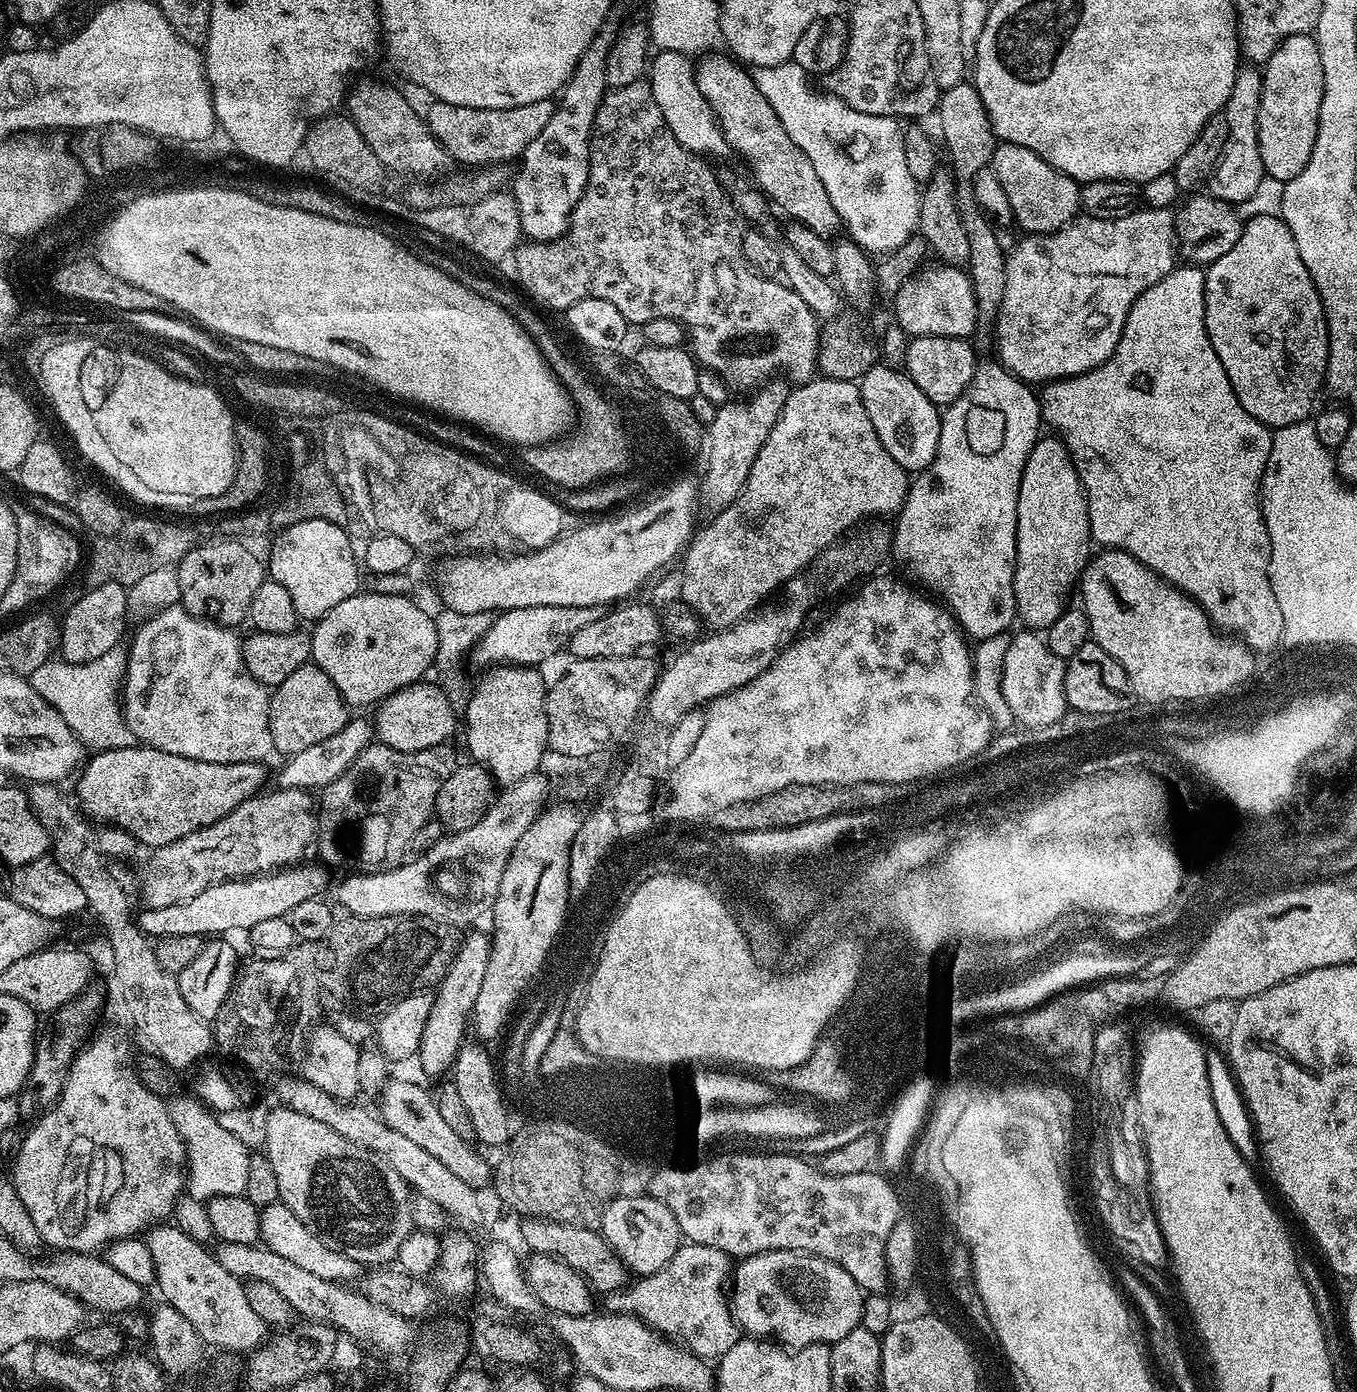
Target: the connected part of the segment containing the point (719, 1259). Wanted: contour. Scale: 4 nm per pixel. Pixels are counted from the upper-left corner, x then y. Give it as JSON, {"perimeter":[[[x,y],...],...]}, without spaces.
{"perimeter":[[[684,1242],[662,1270],[649,1276],[641,1276],[635,1281],[637,1284],[629,1283],[618,1292],[607,1293],[603,1297],[604,1308],[609,1313],[636,1316],[653,1331],[663,1334],[668,1340],[683,1346],[693,1355],[712,1362],[724,1356],[726,1350],[730,1350],[730,1346],[734,1346],[738,1339],[736,1320],[732,1316],[730,1296],[726,1291],[733,1271],[733,1257],[727,1256],[722,1250],[714,1250],[714,1246]]]}

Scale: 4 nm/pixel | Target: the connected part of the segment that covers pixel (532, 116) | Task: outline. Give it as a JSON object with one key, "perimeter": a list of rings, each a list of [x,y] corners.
{"perimeter":[[[436,100],[426,111],[426,123],[455,163],[457,160],[471,166],[500,166],[505,163],[503,160],[514,160],[524,155],[526,146],[530,146],[530,142],[542,134],[542,126],[550,122],[553,107],[552,100],[543,100],[506,110],[482,110]]]}

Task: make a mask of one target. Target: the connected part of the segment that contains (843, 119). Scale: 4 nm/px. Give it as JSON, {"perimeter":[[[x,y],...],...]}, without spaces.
{"perimeter":[[[791,62],[755,69],[752,78],[774,106],[786,134],[810,158],[810,166],[822,178],[834,210],[846,222],[846,228],[848,224],[849,237],[869,254],[898,250],[917,231],[921,193],[906,166],[901,125],[891,116],[862,114],[837,96],[820,96],[819,90],[812,88],[809,73]]]}

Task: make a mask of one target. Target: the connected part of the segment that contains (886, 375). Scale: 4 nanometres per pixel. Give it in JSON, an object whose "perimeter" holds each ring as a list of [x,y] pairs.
{"perimeter":[[[877,363],[868,371],[865,376],[861,376],[859,381],[862,402],[866,406],[866,414],[870,414],[870,426],[874,426],[874,434],[878,434],[878,442],[886,446],[886,454],[898,462],[904,471],[909,474],[919,474],[930,466],[934,454],[938,450],[938,434],[940,433],[941,409],[918,390],[915,382],[908,377],[907,371],[896,366],[889,366],[887,363]]]}

